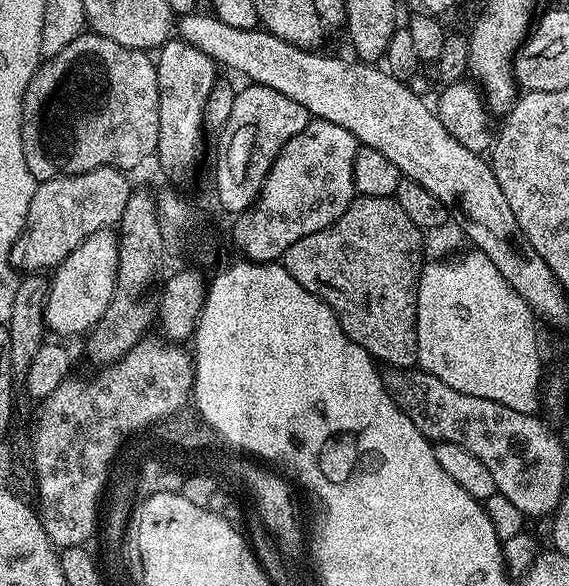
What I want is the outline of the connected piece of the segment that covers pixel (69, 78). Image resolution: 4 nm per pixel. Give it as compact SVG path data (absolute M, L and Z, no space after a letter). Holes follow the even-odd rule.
M91 30L85 31L84 35L74 38L70 46L65 46L58 50L58 54L47 57L28 83L22 114L22 150L26 166L30 166L30 174L34 174L39 182L59 176L82 174L99 167L131 170L130 168L138 167L143 160L153 159L158 146L159 97L156 62L147 51L128 49ZM76 96L84 96L80 106L86 106L86 142L82 142L82 146L86 146L86 162L70 162L70 104L76 104L70 98L78 100Z

